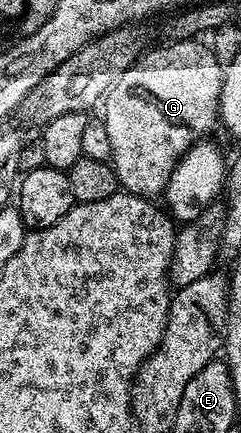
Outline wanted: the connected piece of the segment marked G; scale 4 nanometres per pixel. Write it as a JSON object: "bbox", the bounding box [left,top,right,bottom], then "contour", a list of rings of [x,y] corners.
{"bbox":[104,39,224,198],"contour":[[[197,39],[163,43],[163,48],[151,47],[133,68],[124,70],[111,86],[104,101],[104,119],[108,138],[112,142],[110,160],[118,183],[135,196],[154,198],[165,189],[172,170],[178,165],[184,153],[199,138],[206,138],[210,131],[219,127],[218,107],[222,89],[224,66],[214,57],[214,51]]]}

